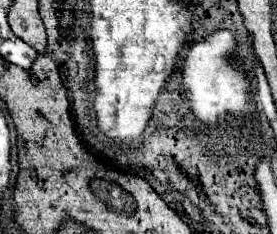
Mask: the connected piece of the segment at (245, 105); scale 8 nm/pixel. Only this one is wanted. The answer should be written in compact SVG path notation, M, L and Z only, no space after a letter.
M217 30L207 40L193 44L183 60L183 90L189 96L191 112L205 126L223 126L225 114L245 116L249 114L249 80L247 74L229 56L235 48L235 34L229 30Z

